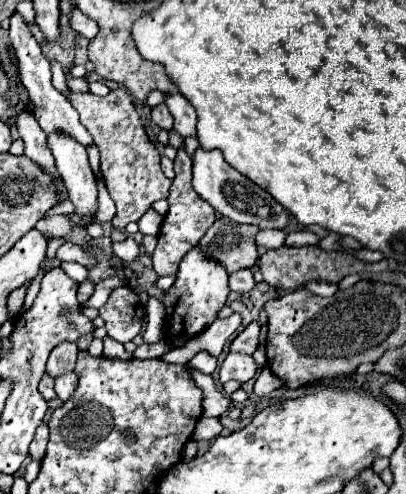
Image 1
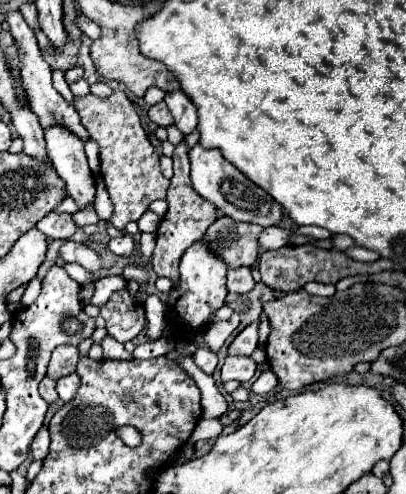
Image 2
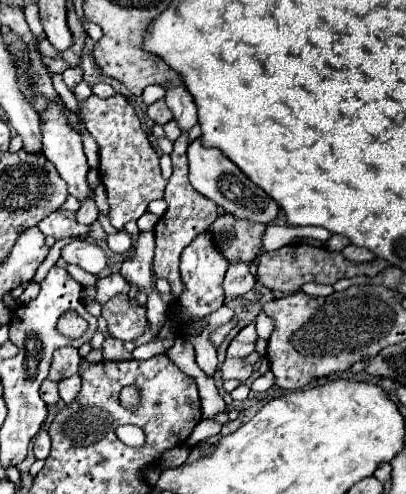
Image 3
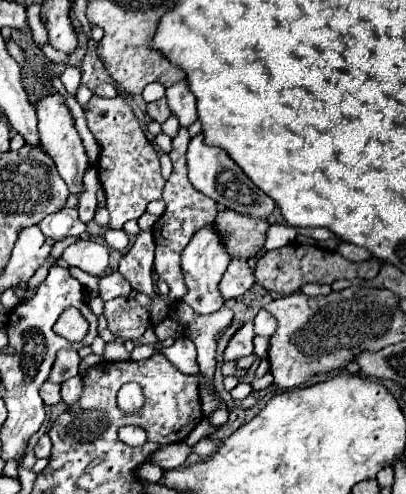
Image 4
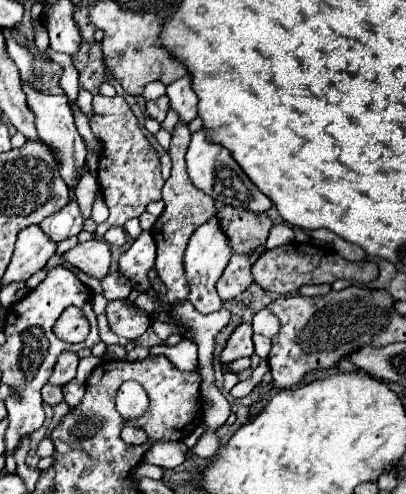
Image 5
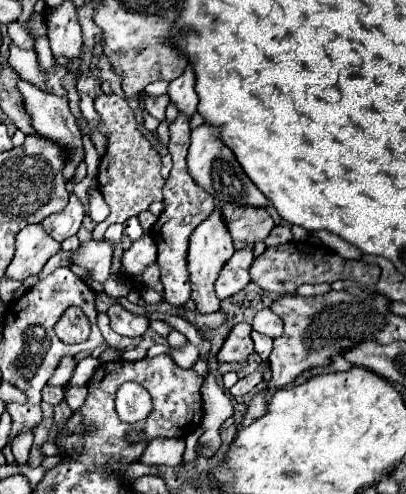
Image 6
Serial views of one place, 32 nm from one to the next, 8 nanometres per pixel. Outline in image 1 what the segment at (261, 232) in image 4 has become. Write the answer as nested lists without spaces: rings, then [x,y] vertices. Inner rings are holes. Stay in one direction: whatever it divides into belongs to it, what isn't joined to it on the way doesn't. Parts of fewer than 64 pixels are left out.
[[[218,218],[200,240],[200,246],[206,256],[224,264],[228,272],[236,272],[240,268],[252,268],[256,264],[258,232],[260,228],[256,226],[234,224],[228,218]]]

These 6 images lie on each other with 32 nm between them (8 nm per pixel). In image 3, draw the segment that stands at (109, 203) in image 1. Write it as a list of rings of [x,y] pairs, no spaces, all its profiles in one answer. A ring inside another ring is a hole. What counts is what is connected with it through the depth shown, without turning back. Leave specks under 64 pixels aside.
[[[100,182],[99,186],[95,191],[95,201],[96,206],[100,214],[109,214],[110,206],[108,204],[108,199],[106,196],[106,190],[102,182]]]

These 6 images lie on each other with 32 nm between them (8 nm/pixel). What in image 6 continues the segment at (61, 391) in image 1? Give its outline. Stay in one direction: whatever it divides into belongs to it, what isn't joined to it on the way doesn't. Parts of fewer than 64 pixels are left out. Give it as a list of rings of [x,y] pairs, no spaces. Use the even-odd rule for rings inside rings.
[[[72,386],[70,390],[66,390],[64,392],[66,394],[66,402],[68,402],[68,406],[72,408],[72,412],[78,412],[82,406],[84,406],[84,400],[86,400],[86,396],[88,396],[88,388],[78,388],[78,386]]]

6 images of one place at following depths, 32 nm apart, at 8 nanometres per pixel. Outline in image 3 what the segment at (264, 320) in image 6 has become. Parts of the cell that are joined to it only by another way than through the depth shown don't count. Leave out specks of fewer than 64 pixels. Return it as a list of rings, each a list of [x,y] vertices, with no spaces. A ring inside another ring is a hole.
[[[260,312],[258,314],[258,318],[256,318],[256,332],[258,332],[260,338],[266,338],[268,340],[268,336],[272,332],[272,318],[268,318],[266,312]]]

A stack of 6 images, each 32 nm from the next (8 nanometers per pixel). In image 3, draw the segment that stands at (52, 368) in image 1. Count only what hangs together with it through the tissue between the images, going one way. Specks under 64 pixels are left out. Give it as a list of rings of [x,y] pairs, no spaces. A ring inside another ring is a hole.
[[[72,346],[58,348],[58,350],[54,352],[54,360],[52,360],[48,378],[50,378],[52,382],[60,382],[60,380],[64,380],[64,376],[78,374],[80,362],[82,362],[82,358],[78,356],[78,350],[76,350],[76,348],[72,348]]]

